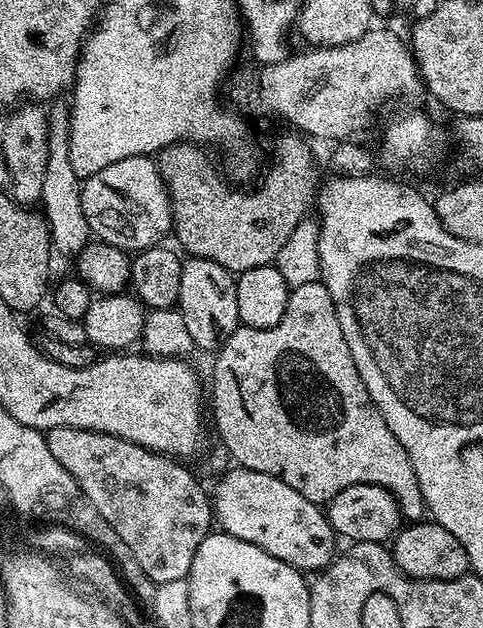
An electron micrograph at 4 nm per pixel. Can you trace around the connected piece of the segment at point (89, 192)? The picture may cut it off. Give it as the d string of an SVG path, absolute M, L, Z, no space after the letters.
M149 156L120 158L82 181L82 209L91 233L101 243L116 246L127 254L161 245L165 241L162 239L171 235L174 222L170 194L157 163Z

